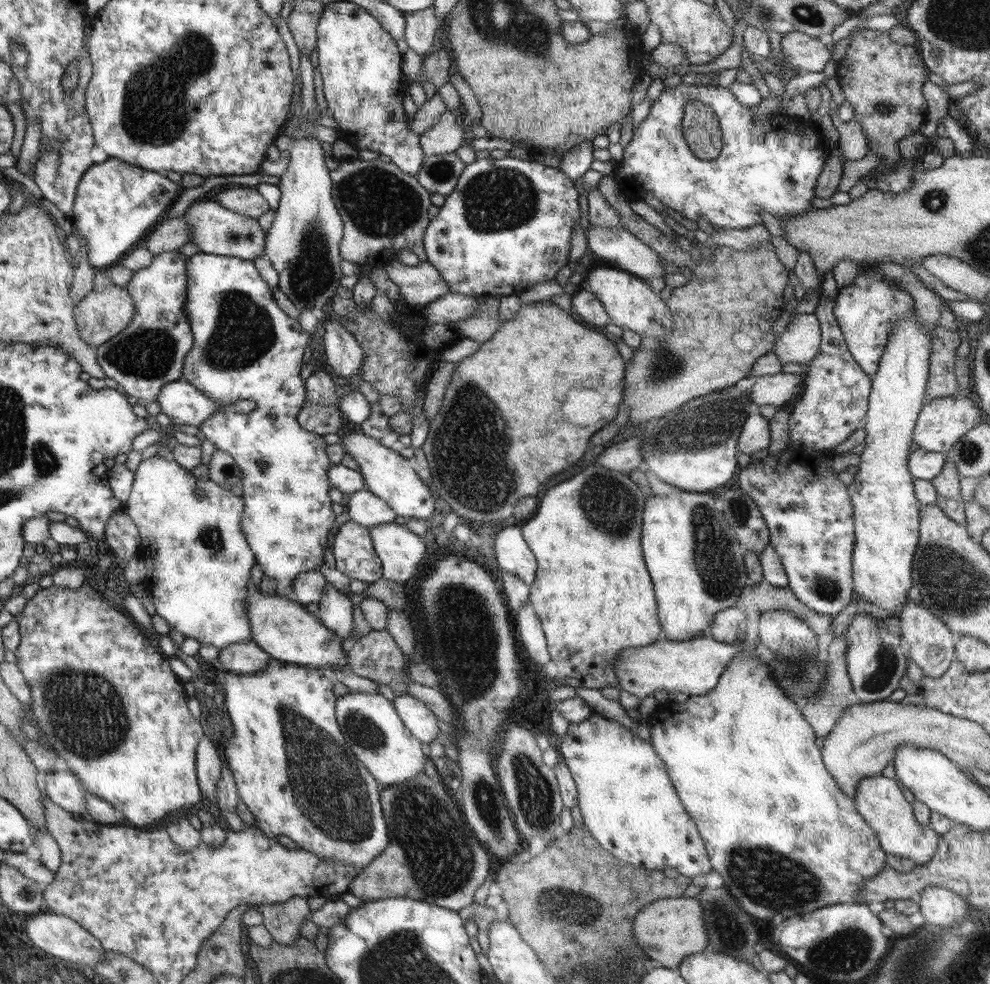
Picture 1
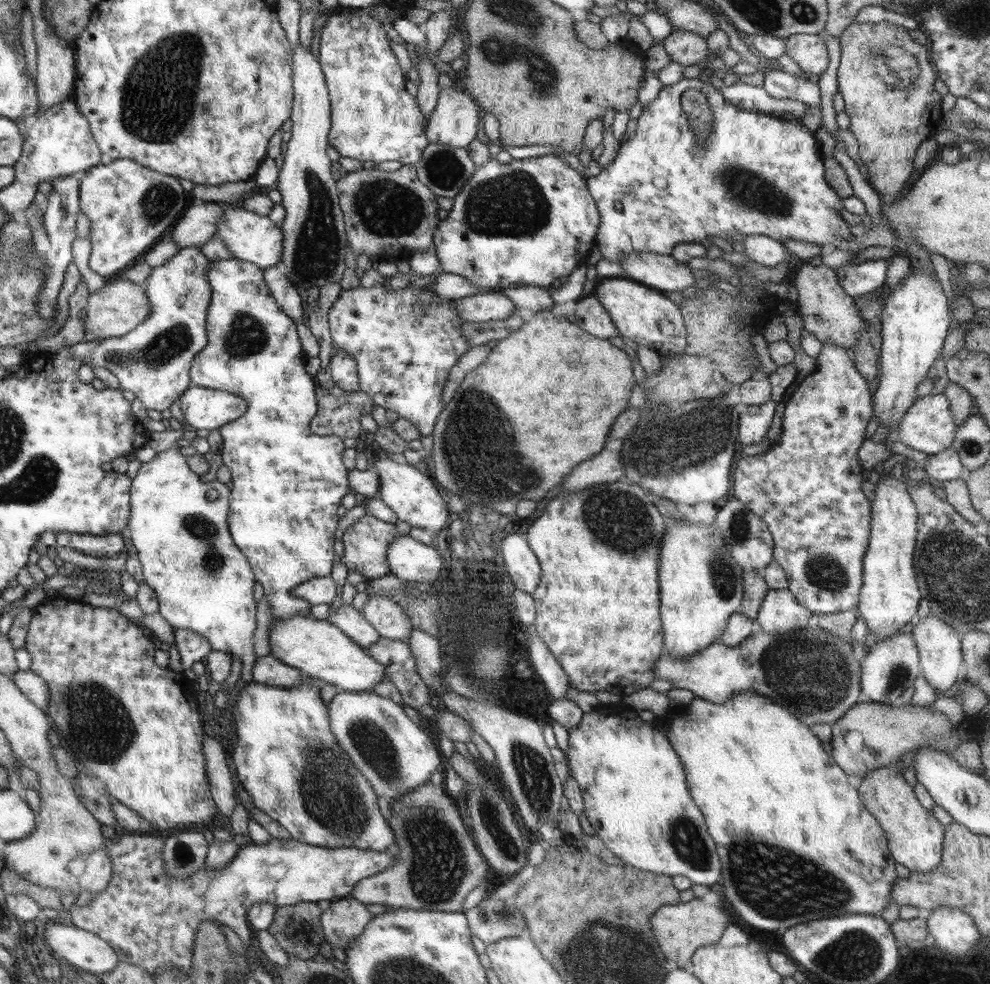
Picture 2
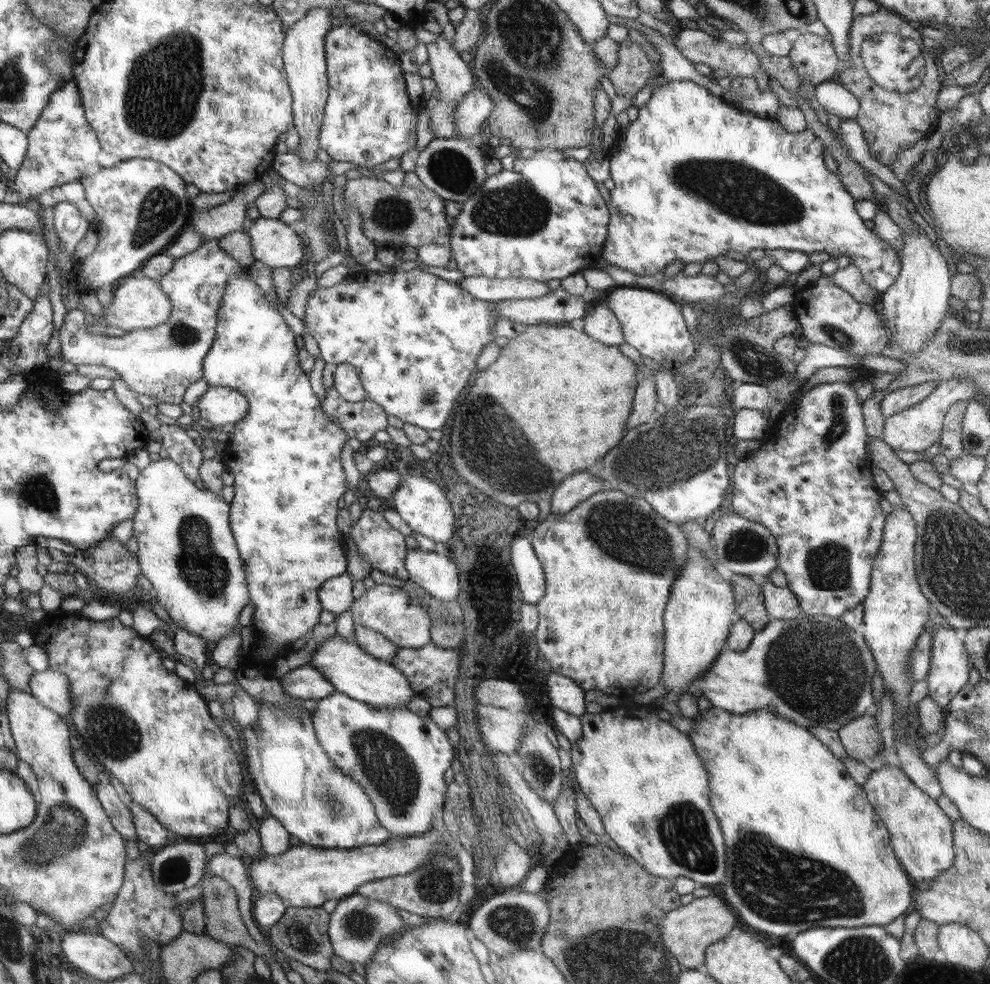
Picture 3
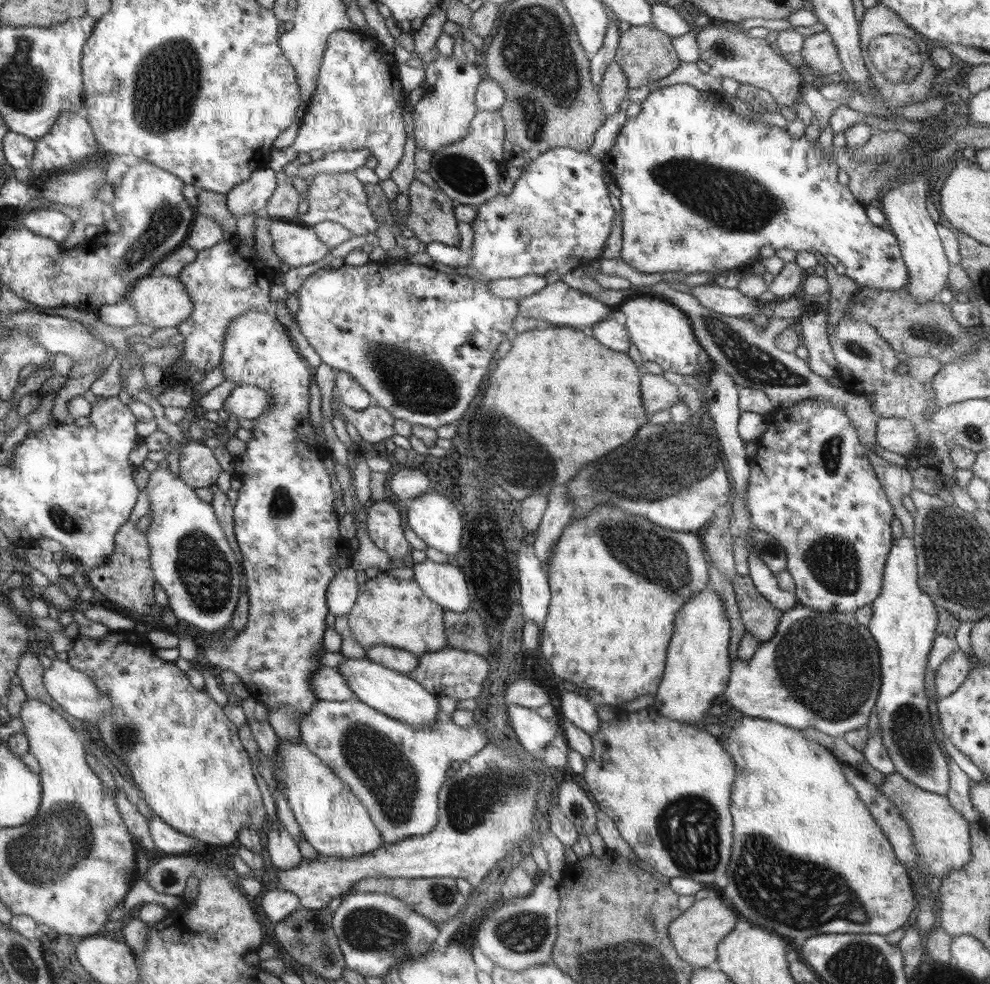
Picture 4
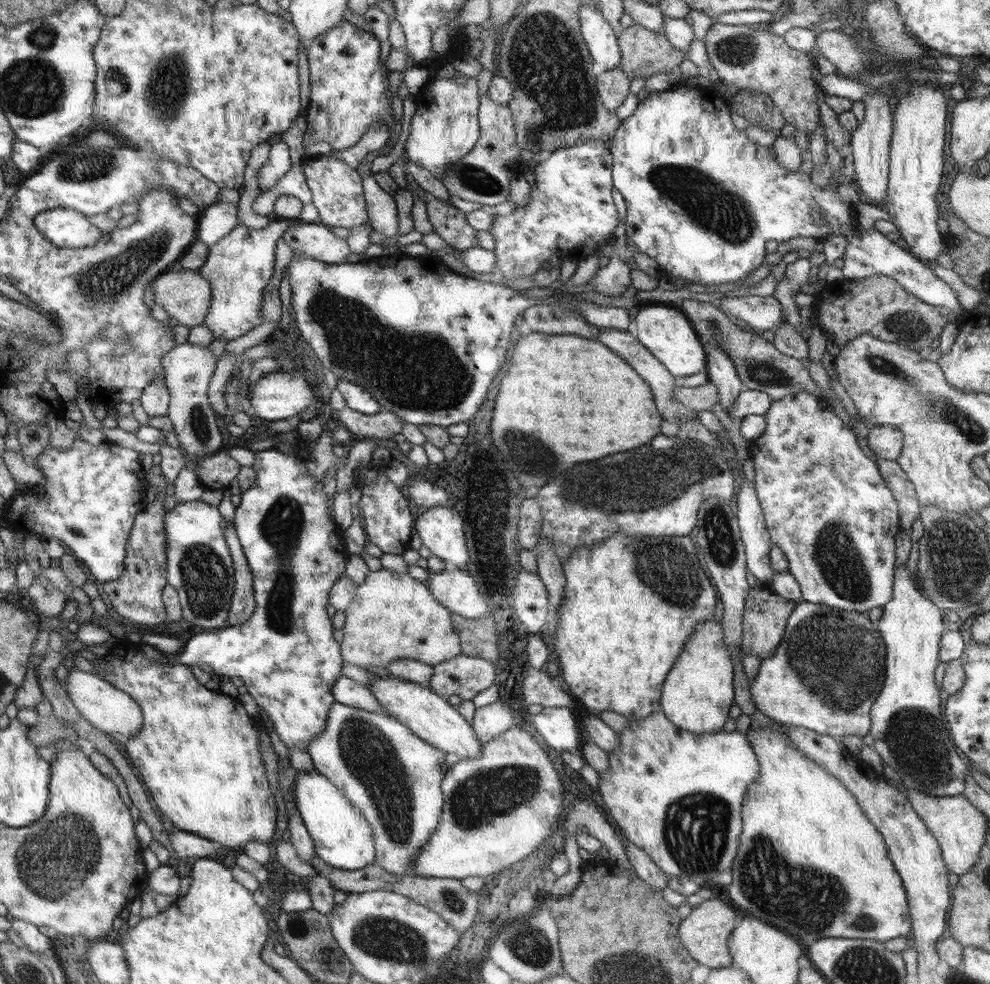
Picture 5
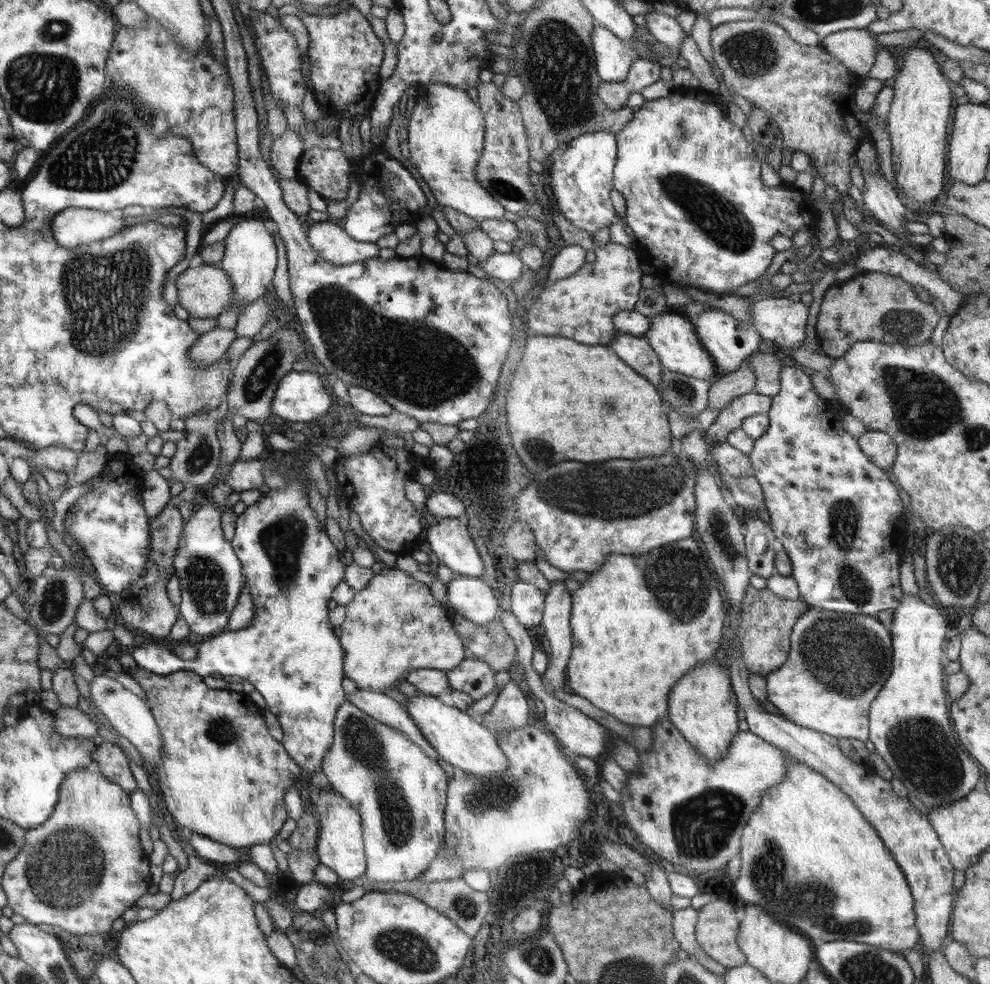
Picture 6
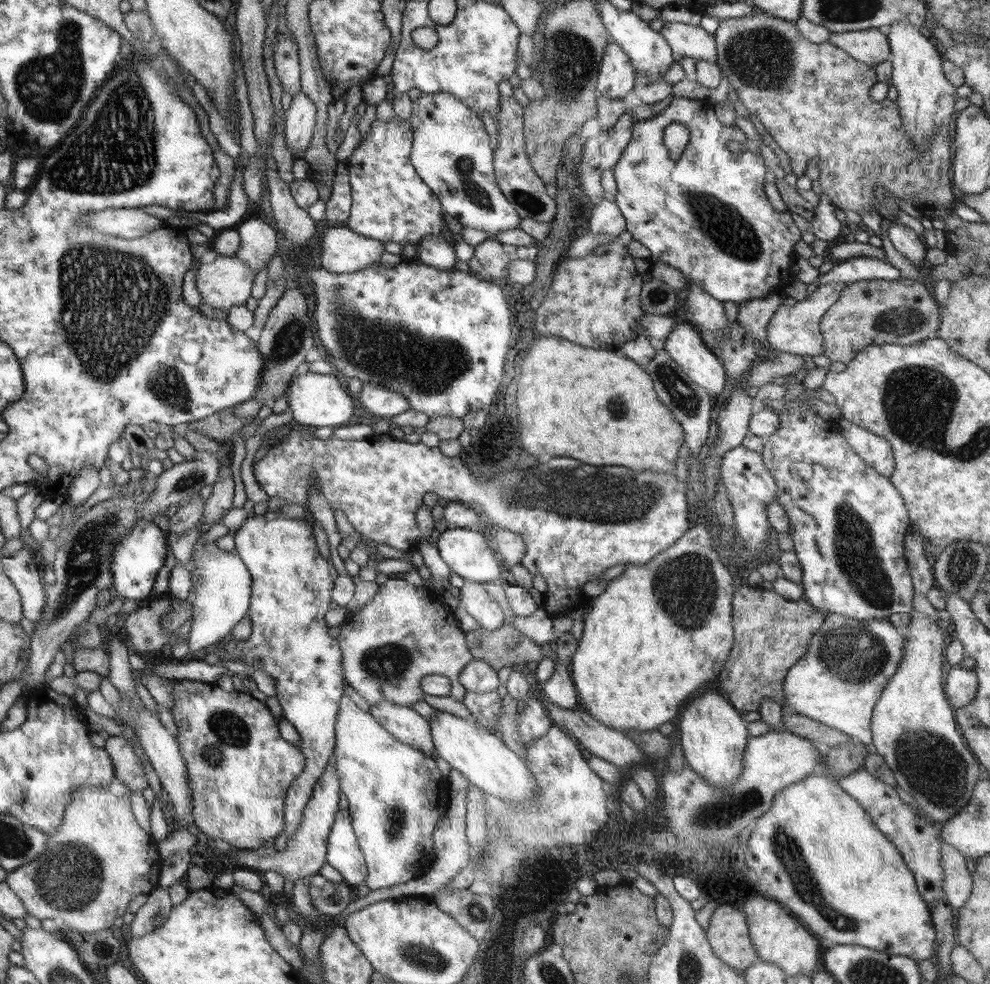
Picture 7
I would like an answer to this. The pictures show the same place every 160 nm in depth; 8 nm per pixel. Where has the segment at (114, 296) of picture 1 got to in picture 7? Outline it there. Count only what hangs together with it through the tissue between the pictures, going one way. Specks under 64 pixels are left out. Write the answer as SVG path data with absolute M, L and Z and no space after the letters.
M218 255L214 262L200 264L194 278L201 302L212 308L232 309L246 305L255 275L242 260Z

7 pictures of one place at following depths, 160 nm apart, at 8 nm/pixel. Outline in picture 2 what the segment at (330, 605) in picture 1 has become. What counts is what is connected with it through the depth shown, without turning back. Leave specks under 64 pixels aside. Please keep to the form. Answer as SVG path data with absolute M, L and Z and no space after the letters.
M342 604L336 610L331 608L327 620L364 648L374 644L381 637L366 620L365 615L348 604Z

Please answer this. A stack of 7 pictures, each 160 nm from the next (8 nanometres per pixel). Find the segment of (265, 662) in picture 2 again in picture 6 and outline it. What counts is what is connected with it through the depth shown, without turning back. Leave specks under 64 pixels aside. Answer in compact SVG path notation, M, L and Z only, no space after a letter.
M358 688L355 692L346 695L346 698L372 718L378 719L386 726L394 727L394 730L402 731L410 740L421 746L428 757L434 759L439 757L438 752L430 742L424 739L420 729L416 727L410 715L403 709L403 705L392 697L388 697L386 693Z

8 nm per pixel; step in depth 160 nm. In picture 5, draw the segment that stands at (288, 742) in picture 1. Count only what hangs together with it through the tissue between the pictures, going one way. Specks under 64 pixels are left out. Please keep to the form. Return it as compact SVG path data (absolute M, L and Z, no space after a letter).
M315 768L299 771L294 780L293 794L318 858L333 868L348 872L375 864L376 849L370 823L326 775Z

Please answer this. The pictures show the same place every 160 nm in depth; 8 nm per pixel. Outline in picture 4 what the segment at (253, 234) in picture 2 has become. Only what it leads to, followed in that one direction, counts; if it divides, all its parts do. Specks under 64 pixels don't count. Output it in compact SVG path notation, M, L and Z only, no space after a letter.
M273 219L269 230L276 257L282 263L297 266L308 266L330 254L326 243L317 237L316 230L306 225Z

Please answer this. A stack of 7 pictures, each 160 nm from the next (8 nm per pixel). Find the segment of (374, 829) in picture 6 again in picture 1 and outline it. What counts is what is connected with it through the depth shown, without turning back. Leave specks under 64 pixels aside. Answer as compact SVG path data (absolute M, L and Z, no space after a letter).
M349 691L337 698L336 715L353 753L374 774L382 787L400 784L424 770L422 744L406 729L390 699L378 693Z

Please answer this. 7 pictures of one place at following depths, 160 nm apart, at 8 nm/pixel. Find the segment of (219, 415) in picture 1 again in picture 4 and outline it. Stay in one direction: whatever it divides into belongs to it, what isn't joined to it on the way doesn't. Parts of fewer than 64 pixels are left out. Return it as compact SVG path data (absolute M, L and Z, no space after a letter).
M247 310L226 329L225 345L219 362L224 380L238 386L251 384L266 391L272 398L265 413L255 420L251 429L252 438L246 442L246 451L233 457L234 474L241 482L233 508L233 527L241 552L241 568L244 570L250 602L248 623L233 640L223 642L220 639L208 647L207 644L200 647L200 654L205 656L210 666L235 672L251 695L267 708L282 705L294 707L299 720L312 710L318 700L309 685L309 676L318 668L324 668L318 658L319 651L326 650L322 646L322 634L326 630L324 618L328 616L326 590L329 588L326 586L330 585L342 568L348 567L350 560L350 554L338 554L342 548L348 548L348 540L338 532L332 476L324 466L324 456L328 451L320 446L316 438L316 426L312 424L308 412L310 368L306 361L294 350L292 340L286 336L282 323L276 319L273 311Z

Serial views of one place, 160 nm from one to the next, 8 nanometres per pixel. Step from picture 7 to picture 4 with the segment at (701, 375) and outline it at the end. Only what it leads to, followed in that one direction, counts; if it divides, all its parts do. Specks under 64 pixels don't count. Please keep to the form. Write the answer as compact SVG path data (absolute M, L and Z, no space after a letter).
M653 295L629 296L620 303L618 310L626 316L624 326L628 331L630 342L638 348L643 361L656 362L664 371L681 375L695 374L701 344L694 334L691 320L677 306Z

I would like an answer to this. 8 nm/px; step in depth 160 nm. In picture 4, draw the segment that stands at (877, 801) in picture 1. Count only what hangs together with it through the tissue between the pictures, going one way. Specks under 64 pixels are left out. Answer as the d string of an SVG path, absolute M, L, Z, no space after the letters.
M898 772L885 775L879 790L894 803L910 827L913 848L917 850L918 869L937 879L960 870L970 860L970 822L953 809L946 795L922 790Z

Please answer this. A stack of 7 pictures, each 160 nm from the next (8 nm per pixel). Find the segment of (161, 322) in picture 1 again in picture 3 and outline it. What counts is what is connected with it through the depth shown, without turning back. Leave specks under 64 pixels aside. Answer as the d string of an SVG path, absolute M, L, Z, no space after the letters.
M212 238L204 241L201 248L194 250L183 258L176 259L170 272L167 272L159 280L162 290L173 304L173 310L169 319L161 325L151 329L136 329L128 331L121 336L104 336L90 333L84 328L84 316L82 312L74 312L74 309L65 314L64 322L60 327L59 335L61 352L66 361L77 364L89 364L92 366L106 366L120 374L120 378L137 395L146 395L156 398L158 402L168 404L180 404L187 388L204 376L204 360L206 354L213 346L216 337L217 312L221 308L222 297L225 296L226 285L232 275L246 275L248 269L233 260L231 256L219 247L219 239Z

